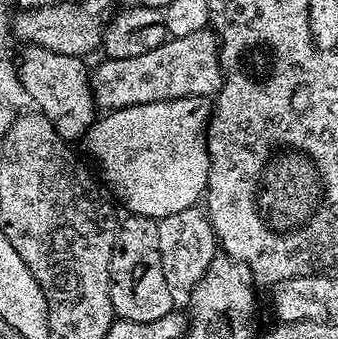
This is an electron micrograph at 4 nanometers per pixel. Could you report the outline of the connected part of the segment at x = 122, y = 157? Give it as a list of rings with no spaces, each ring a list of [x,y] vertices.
[[[189,96],[140,106],[116,108],[99,115],[86,131],[84,145],[90,156],[102,167],[101,179],[114,184],[113,195],[122,199],[127,213],[163,220],[168,214],[195,207],[206,191],[209,160],[206,150],[206,128],[210,125],[212,104],[207,97]]]

